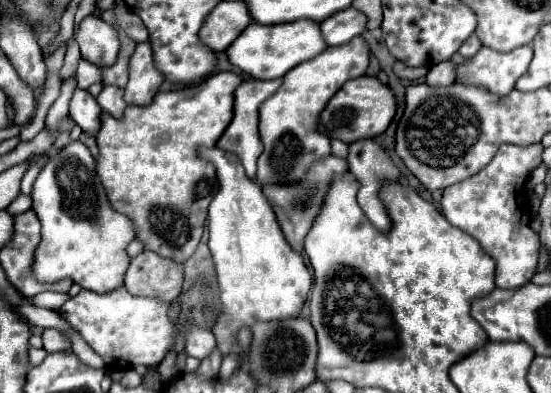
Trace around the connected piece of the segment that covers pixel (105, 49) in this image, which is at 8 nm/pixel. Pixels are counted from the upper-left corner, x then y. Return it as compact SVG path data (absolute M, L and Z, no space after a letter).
M85 17L79 25L77 43L81 49L81 59L97 65L97 67L111 67L119 53L119 39L117 31L101 17Z

